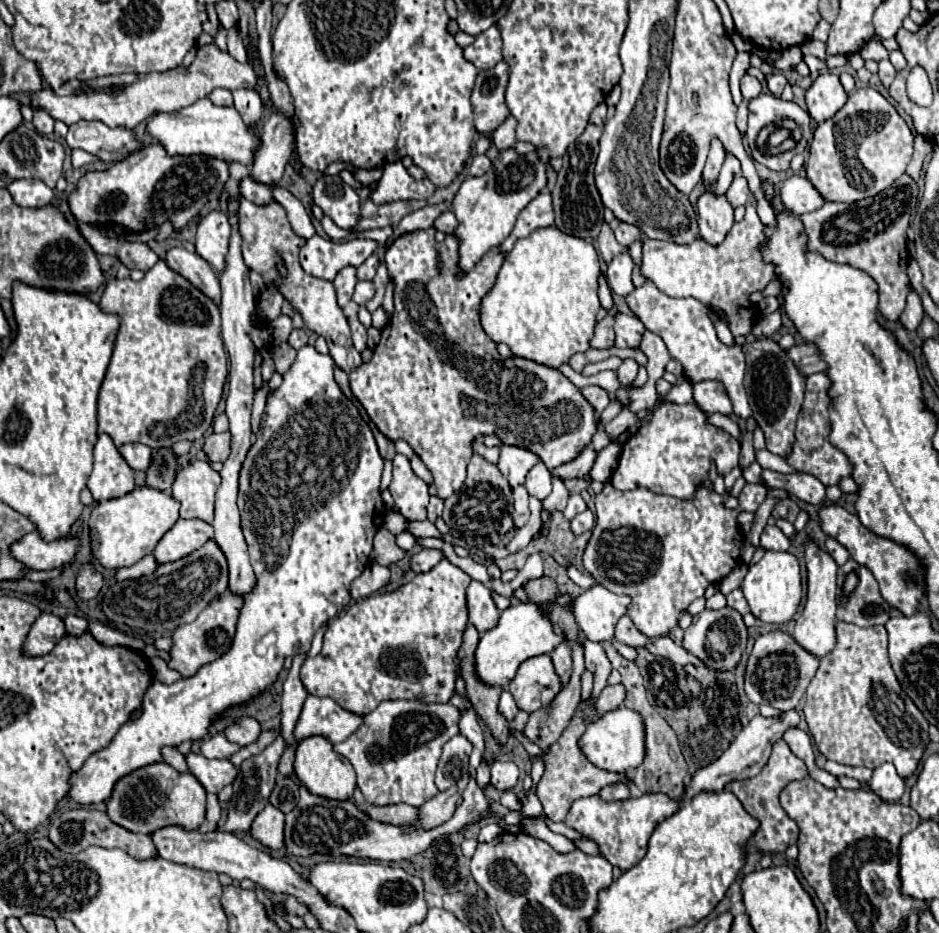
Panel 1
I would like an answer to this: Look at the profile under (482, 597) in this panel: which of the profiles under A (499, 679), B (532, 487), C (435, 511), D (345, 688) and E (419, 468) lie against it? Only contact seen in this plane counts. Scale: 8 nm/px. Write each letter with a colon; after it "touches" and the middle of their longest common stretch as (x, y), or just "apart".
A: touches (495, 625)
B: apart
C: apart
D: touches (467, 603)
E: apart

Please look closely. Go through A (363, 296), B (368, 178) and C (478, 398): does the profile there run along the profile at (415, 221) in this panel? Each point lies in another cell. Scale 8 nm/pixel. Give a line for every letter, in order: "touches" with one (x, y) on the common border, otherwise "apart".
A: apart
B: apart
C: touches (407, 233)

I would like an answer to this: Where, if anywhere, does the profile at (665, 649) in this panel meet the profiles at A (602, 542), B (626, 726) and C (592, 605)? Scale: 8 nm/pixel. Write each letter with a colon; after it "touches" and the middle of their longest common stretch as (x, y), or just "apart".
A: touches (659, 636)
B: apart
C: apart

